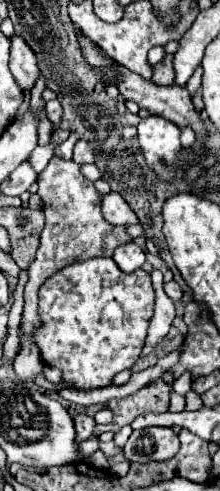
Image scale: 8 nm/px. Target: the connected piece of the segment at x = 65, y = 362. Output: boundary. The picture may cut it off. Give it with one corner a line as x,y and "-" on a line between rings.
112,258
76,262
40,288
38,312
42,328
34,332
44,364
62,370
64,380
80,390
108,386
110,380
136,364
154,312
154,290
150,274
122,272

